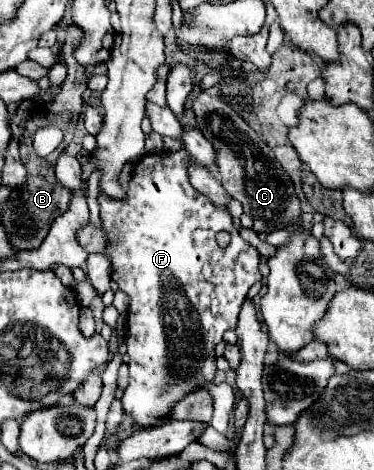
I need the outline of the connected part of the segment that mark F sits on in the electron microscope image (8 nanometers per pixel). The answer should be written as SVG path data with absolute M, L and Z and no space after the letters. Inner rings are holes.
M185 149L145 155L129 181L127 199L109 201L105 195L99 195L101 221L109 233L107 251L113 265L111 277L119 289L131 297L125 333L131 379L121 403L123 411L133 417L133 425L139 429L163 425L163 421L169 419L173 405L215 379L215 345L223 339L225 331L237 327L239 309L249 287L255 281L261 281L257 249L241 239L231 223L229 211L215 207L205 195L191 187L187 161L189 153ZM221 229L231 233L231 243L225 249L219 249L215 241L215 235Z

